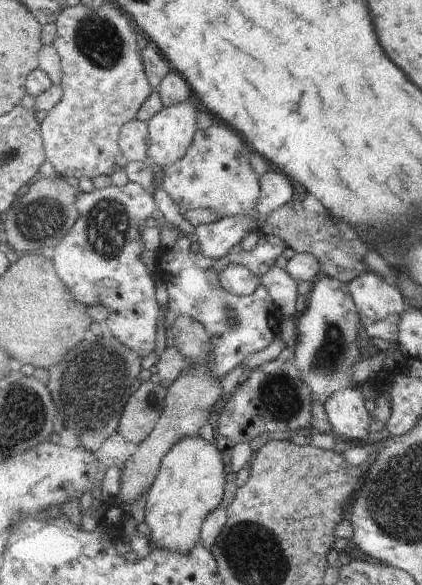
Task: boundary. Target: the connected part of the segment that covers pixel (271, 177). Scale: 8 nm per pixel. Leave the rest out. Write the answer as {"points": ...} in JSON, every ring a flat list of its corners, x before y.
{"points":[[277,171,267,172,261,176,261,199,257,209,265,217,295,201,297,191,289,179,287,174,283,175]]}

